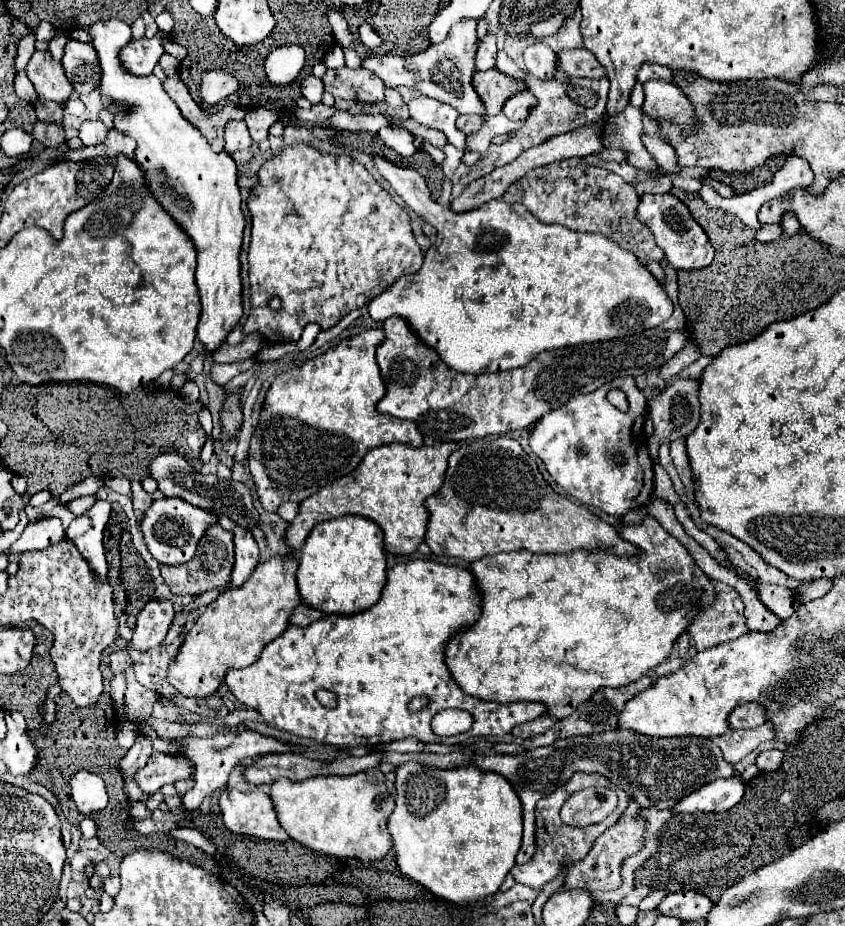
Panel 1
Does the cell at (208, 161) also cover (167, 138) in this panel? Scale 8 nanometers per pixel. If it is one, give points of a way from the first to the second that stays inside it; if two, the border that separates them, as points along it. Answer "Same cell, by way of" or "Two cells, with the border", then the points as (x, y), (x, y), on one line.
Same cell, by way of (185, 156)

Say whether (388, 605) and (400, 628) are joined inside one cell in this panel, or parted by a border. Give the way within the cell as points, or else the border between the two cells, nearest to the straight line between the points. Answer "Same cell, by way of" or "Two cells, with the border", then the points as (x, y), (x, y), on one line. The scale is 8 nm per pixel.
Same cell, by way of (398, 617)

